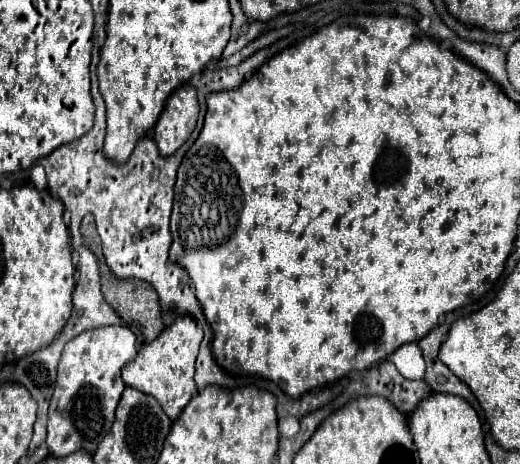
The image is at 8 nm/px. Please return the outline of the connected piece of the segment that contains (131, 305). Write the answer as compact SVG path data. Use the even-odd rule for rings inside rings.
M106 262L100 264L100 278L106 302L126 324L138 326L146 342L152 342L164 328L156 290L144 280L116 278Z

